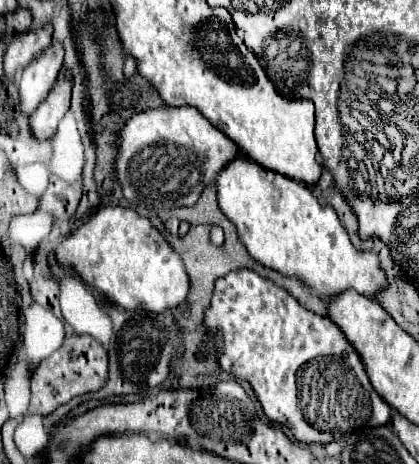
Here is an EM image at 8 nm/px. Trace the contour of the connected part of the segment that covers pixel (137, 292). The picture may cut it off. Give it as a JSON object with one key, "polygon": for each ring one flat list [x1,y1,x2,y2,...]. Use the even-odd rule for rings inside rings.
{"polygon":[[100,207,56,249,60,265,70,265,90,285,124,309,162,313,186,301,190,277,180,255,150,223,128,207]]}

